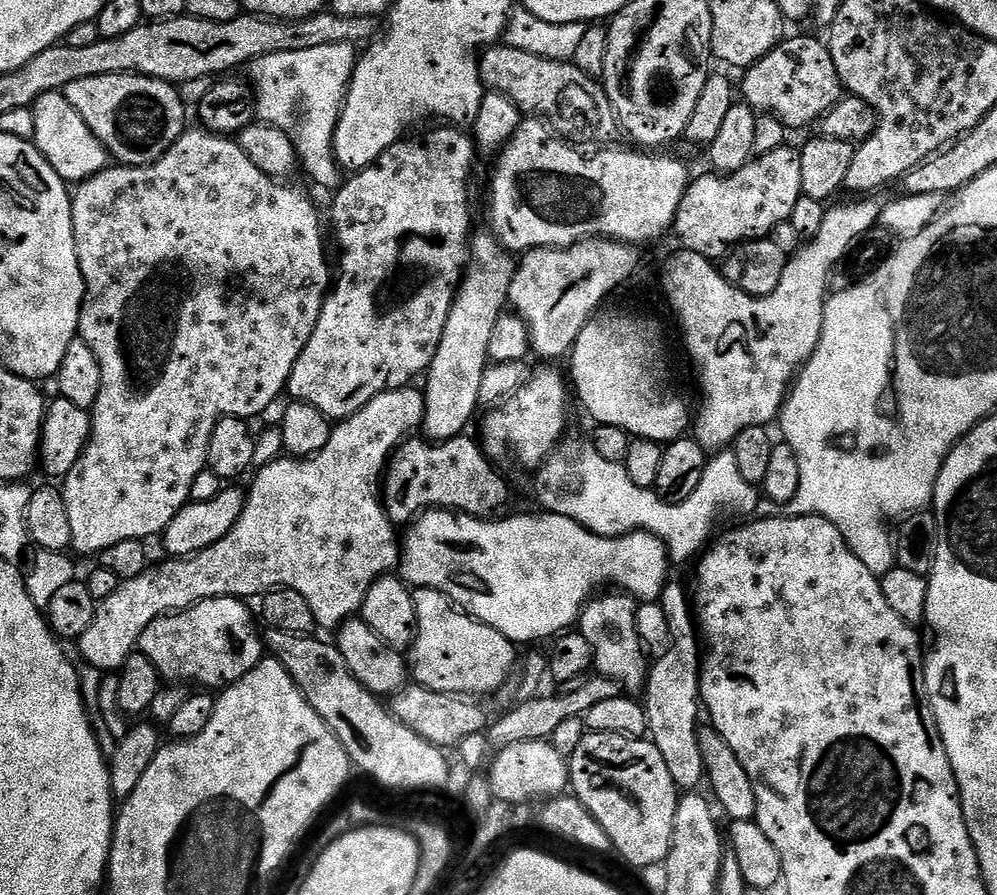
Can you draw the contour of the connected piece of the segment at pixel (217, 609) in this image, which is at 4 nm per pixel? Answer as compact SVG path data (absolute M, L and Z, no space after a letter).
M219 596L198 602L192 608L185 608L183 612L159 616L154 622L150 622L150 626L146 626L138 645L139 651L144 653L165 681L197 680L205 689L223 690L254 670L254 666L260 663L266 652L261 633L256 633L252 612L244 604L247 603L235 596Z

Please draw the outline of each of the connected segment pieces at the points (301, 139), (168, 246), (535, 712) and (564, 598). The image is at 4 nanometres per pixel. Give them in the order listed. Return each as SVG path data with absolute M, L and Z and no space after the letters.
M335 44L314 46L311 50L286 50L286 54L266 54L246 68L247 79L254 85L257 117L291 135L299 163L320 188L335 190L342 183L341 169L332 155L332 135L357 59L358 52L353 45Z
M185 131L184 135L178 138L178 142L174 142L174 146L170 146L164 151L160 160L155 160L152 164L143 164L137 168L131 166L109 166L98 174L94 174L88 180L79 181L77 188L80 189L77 192L75 189L71 193L72 229L74 230L74 242L76 243L76 257L80 260L80 273L84 279L84 305L80 307L80 331L78 336L79 339L86 342L86 346L90 346L90 350L94 350L94 358L98 358L98 370L100 371L98 398L96 399L96 405L90 409L92 433L88 439L87 446L84 448L84 453L80 455L78 462L74 462L74 470L70 470L70 474L63 477L62 480L66 515L70 517L71 551L73 553L81 552L84 556L96 558L99 557L101 552L108 550L110 546L118 546L118 542L126 542L127 540L151 541L151 536L159 537L166 530L166 526L170 526L174 514L181 512L185 504L192 500L192 483L194 478L200 472L205 471L208 463L210 434L214 430L216 422L221 420L223 416L245 418L250 415L267 413L269 411L268 407L280 395L282 397L285 395L288 379L294 370L294 362L298 362L298 354L302 354L306 342L310 342L310 334L314 334L314 326L318 322L318 314L322 310L325 295L330 288L330 264L328 268L327 262L324 261L324 232L320 229L320 212L316 209L315 202L302 189L287 188L284 185L287 183L262 174L262 170L258 170L258 166L254 166L254 162L250 162L250 158L241 150L239 143L235 139L227 136L217 136L214 132L195 131Z
M599 674L588 676L588 681L579 688L579 691L564 693L557 691L556 696L537 694L532 699L516 704L513 708L501 711L500 717L493 719L486 729L487 751L497 754L506 750L506 746L515 746L517 742L551 741L554 730L558 730L561 722L569 718L582 718L594 706L606 702L610 698L618 698L622 689L618 682Z
M442 508L422 512L407 525L405 532L408 533L402 536L399 567L404 568L403 579L413 589L438 590L455 607L498 630L498 634L517 646L528 644L531 640L547 641L571 629L579 621L584 605L605 586L627 590L640 602L659 601L665 584L670 580L670 557L657 536L648 532L599 536L565 516L546 511L541 511L539 515L508 516L505 520L496 520L500 518L465 516L463 512Z

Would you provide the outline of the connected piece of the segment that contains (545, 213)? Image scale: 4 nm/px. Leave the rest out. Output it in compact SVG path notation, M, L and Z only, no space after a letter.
M540 118L521 119L520 125L511 140L504 145L495 157L496 169L492 172L492 197L488 200L488 220L492 223L491 235L495 237L501 249L512 254L523 254L532 251L533 248L568 248L571 244L579 244L582 240L599 238L611 240L622 244L641 246L656 240L664 231L671 229L676 223L676 211L686 194L690 183L688 168L680 160L672 156L660 156L664 154L649 154L644 150L632 150L636 152L623 152L617 146L608 146L603 150L596 150L593 156L583 156L579 147L565 142L559 135L550 131L549 125Z

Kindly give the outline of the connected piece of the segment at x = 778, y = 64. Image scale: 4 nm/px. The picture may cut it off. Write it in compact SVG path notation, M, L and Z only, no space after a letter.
M791 36L743 73L744 92L742 88L743 103L757 113L777 116L788 130L813 125L842 99L842 85L827 43L812 36Z

